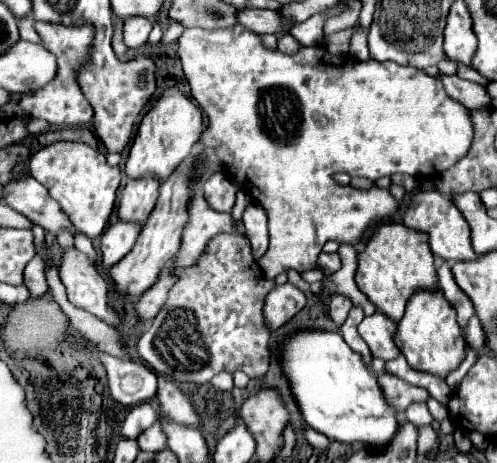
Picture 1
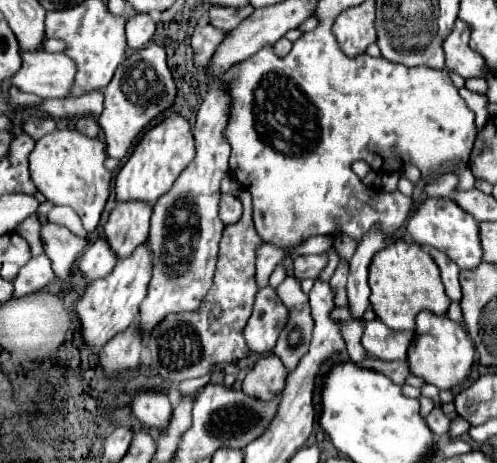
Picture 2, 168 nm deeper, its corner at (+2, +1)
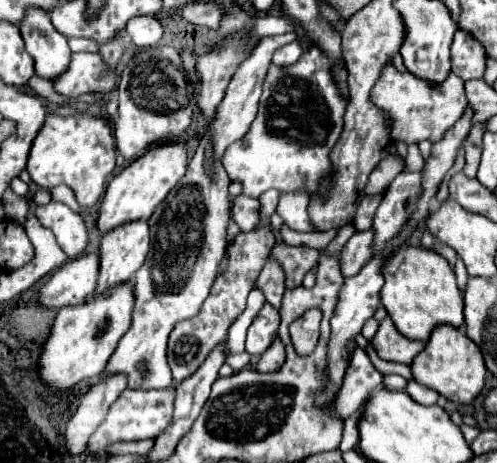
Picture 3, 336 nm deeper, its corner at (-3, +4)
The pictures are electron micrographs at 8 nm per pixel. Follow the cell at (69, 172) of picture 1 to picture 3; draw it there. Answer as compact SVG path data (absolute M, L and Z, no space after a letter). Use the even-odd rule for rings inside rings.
M86 114L66 118L46 116L42 130L34 138L26 166L32 180L44 190L52 190L58 184L70 186L76 194L80 208L86 210L100 202L104 194L104 182L108 180L114 168L116 168L116 146L108 122Z

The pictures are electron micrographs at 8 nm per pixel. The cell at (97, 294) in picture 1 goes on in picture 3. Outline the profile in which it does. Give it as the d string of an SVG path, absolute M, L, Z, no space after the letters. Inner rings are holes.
M50 202L48 206L38 206L34 214L42 226L54 232L60 248L66 252L68 258L76 258L86 250L88 244L86 226L80 214L72 212L66 204Z

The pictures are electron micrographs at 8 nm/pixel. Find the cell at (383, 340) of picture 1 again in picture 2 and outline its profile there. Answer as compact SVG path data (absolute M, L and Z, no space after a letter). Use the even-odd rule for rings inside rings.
M373 319L367 321L361 343L369 355L375 355L383 361L405 361L413 335L413 331L393 331L379 319Z

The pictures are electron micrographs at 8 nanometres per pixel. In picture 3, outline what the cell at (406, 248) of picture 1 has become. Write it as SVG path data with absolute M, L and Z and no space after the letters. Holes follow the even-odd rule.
M400 246L394 252L394 256L386 260L382 276L384 276L384 286L380 292L382 306L386 308L398 332L404 334L406 338L426 342L436 324L450 324L450 326L464 324L464 314L462 314L464 298L456 286L454 270L442 256L426 248Z

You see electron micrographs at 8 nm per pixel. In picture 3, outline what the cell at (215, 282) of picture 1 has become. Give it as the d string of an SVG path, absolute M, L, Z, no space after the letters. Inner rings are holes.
M268 190L258 198L262 224L254 232L248 232L248 234L240 232L238 236L234 236L234 240L228 246L228 268L226 268L226 272L222 272L216 278L214 288L212 288L210 296L206 298L206 304L202 306L200 314L190 320L182 320L174 326L174 330L168 338L168 364L172 366L174 382L182 382L184 378L192 376L202 366L202 362L206 360L210 350L214 350L218 344L222 344L226 340L230 326L244 312L246 298L248 298L250 290L254 288L262 266L268 260L270 248L274 248L274 244L276 244L274 234L270 230L270 216L276 210L278 196L280 196L280 192Z

